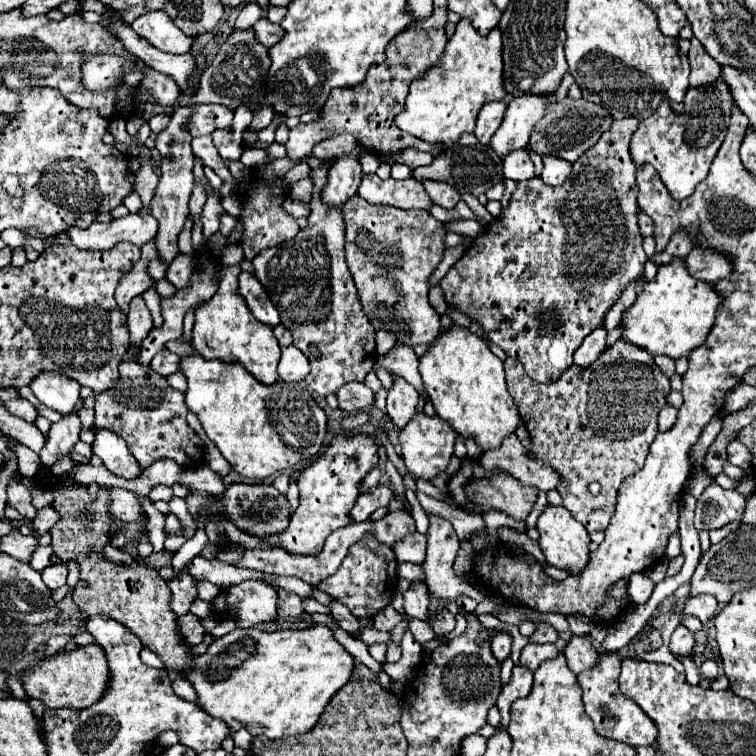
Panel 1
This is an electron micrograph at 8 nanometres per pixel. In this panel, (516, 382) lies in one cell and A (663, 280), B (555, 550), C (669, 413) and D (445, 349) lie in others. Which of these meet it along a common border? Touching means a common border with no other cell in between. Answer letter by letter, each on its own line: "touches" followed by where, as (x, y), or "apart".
A: touches (637, 347)
B: touches (574, 518)
C: touches (657, 416)
D: touches (510, 393)

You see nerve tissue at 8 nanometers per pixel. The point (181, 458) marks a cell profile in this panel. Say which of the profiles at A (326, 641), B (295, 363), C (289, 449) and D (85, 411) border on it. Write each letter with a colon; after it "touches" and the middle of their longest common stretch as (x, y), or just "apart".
A: apart
B: apart
C: touches (185, 402)
D: touches (93, 411)

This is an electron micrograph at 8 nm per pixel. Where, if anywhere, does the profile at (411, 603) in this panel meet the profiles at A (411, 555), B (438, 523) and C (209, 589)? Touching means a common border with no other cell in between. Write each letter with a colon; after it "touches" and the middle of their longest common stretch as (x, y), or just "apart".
A: apart
B: touches (429, 599)
C: apart

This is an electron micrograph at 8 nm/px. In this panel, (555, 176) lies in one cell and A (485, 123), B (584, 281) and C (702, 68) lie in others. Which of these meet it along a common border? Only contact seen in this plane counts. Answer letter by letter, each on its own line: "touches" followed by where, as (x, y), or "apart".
A: apart
B: touches (561, 183)
C: apart

